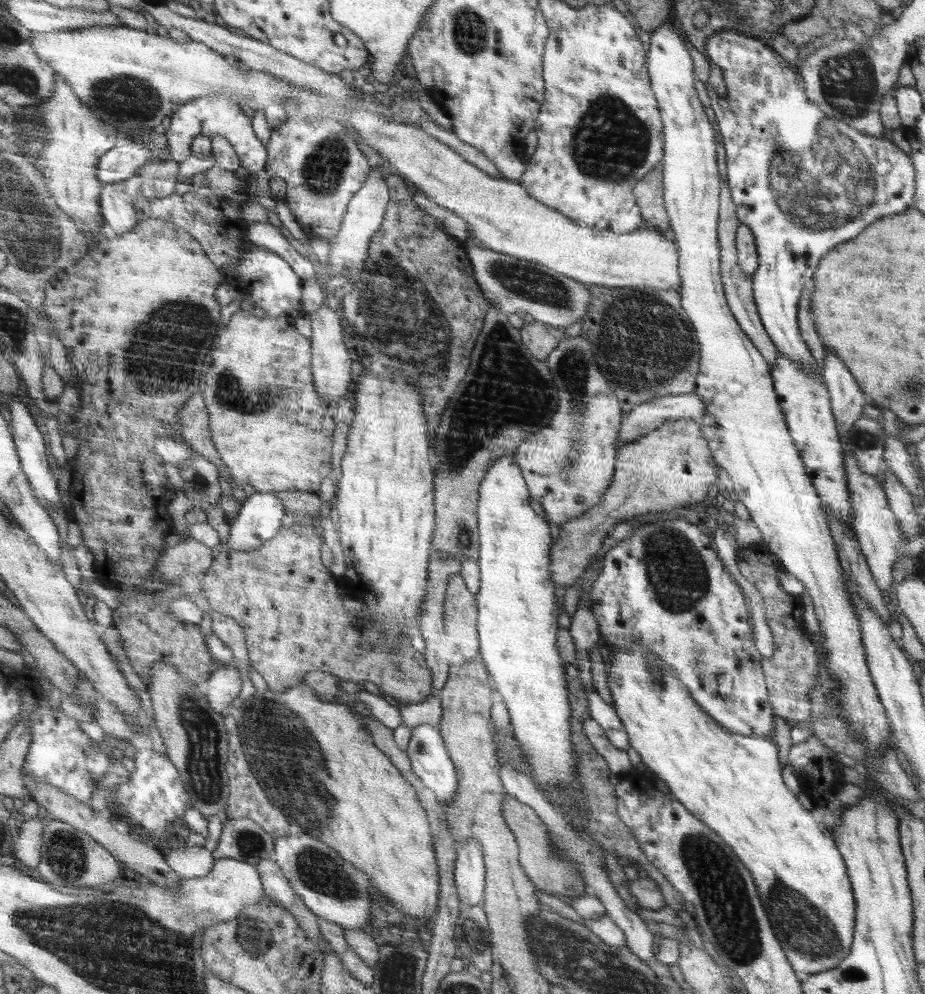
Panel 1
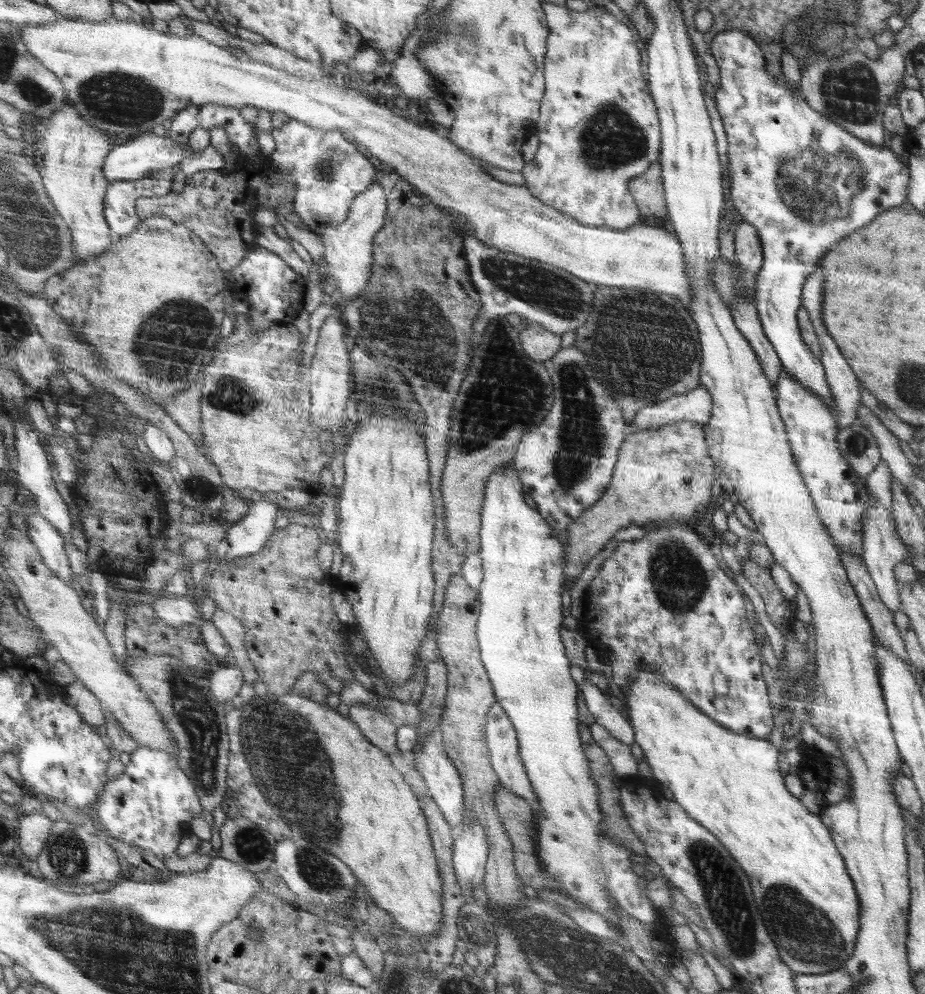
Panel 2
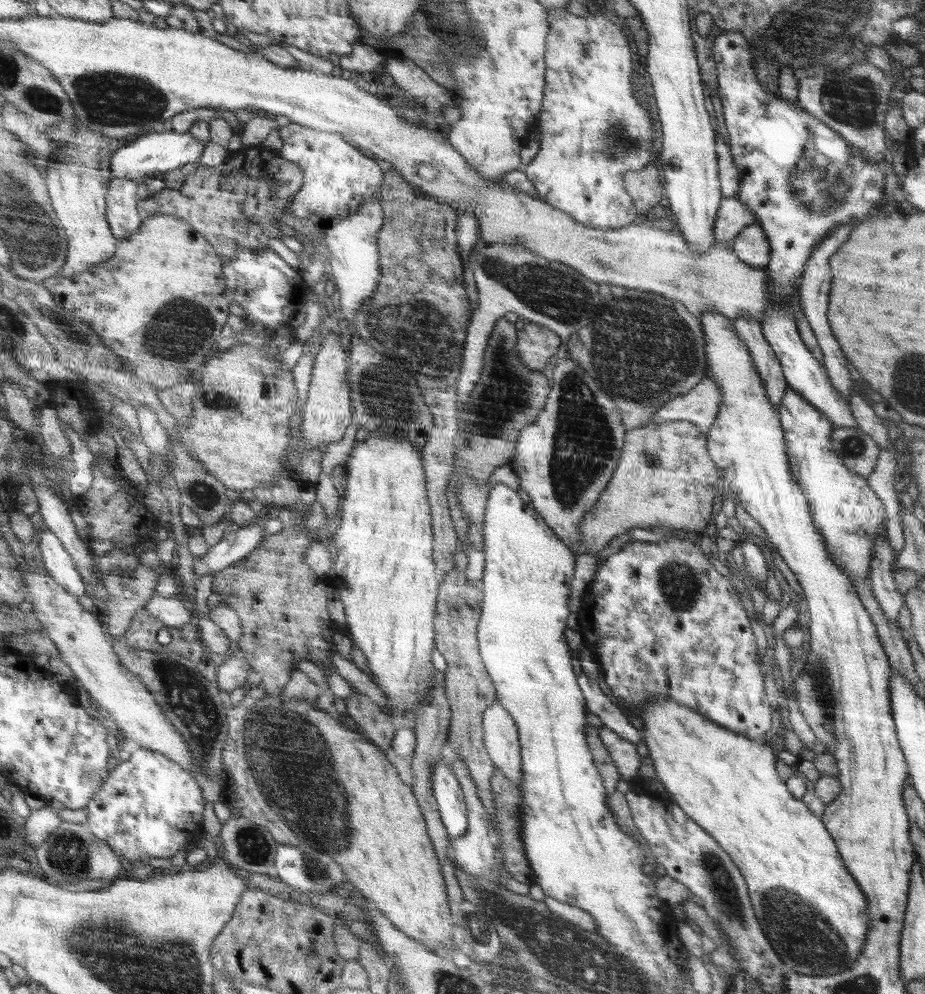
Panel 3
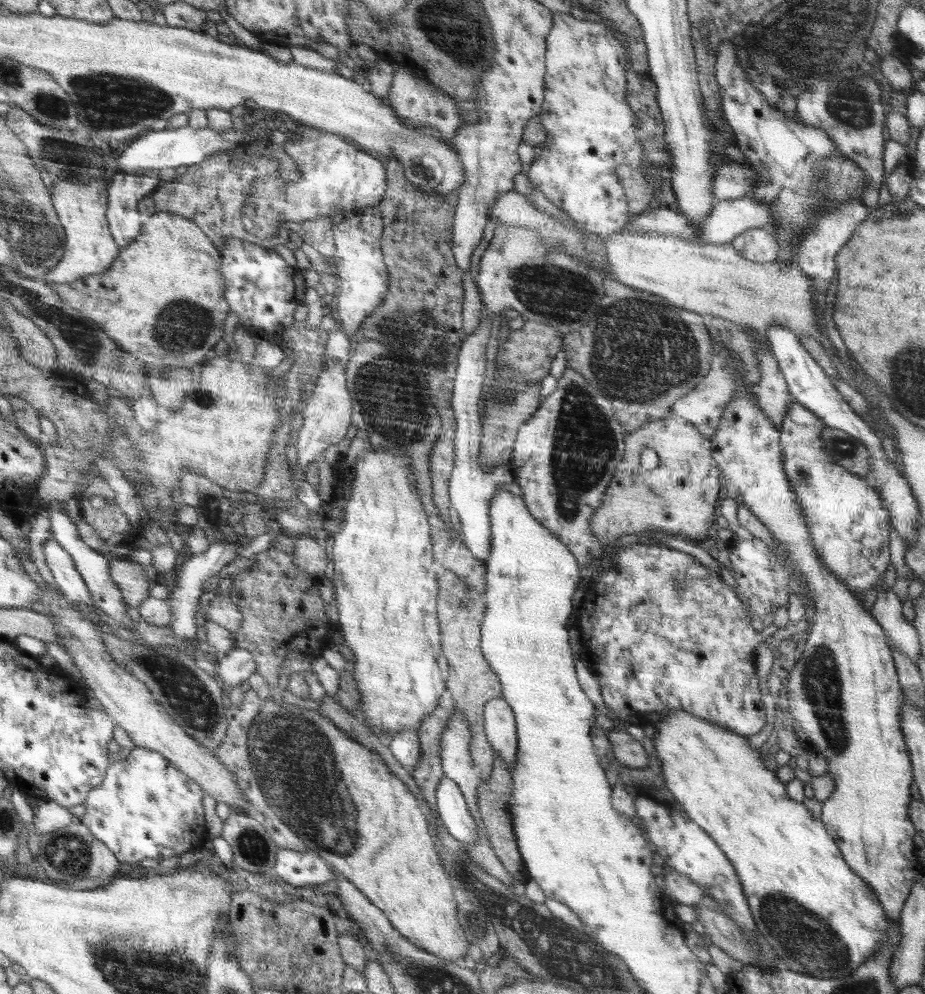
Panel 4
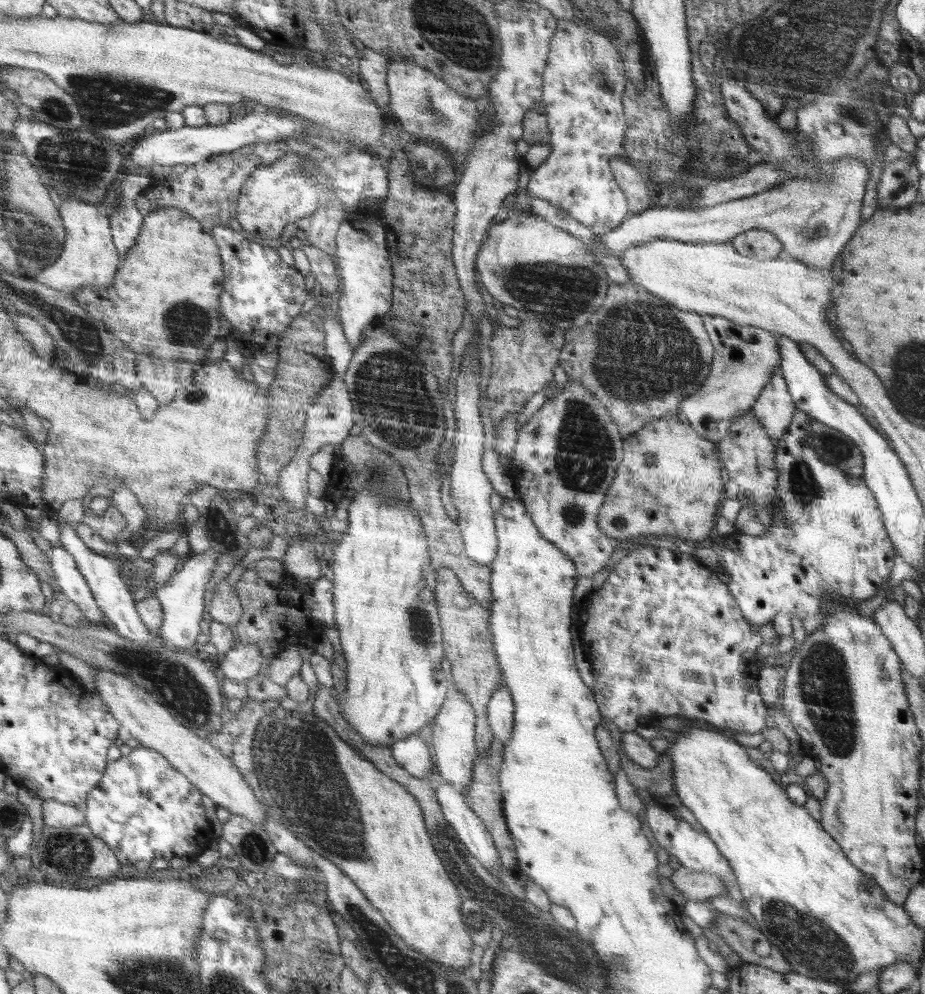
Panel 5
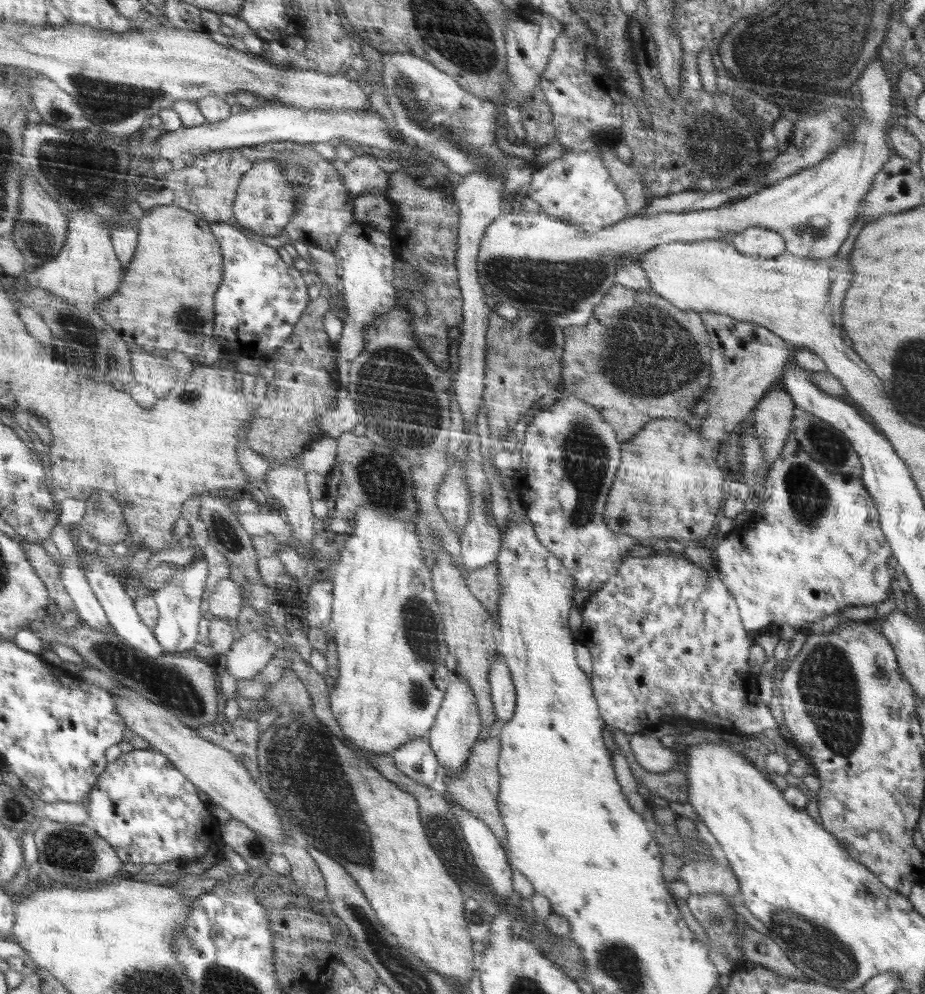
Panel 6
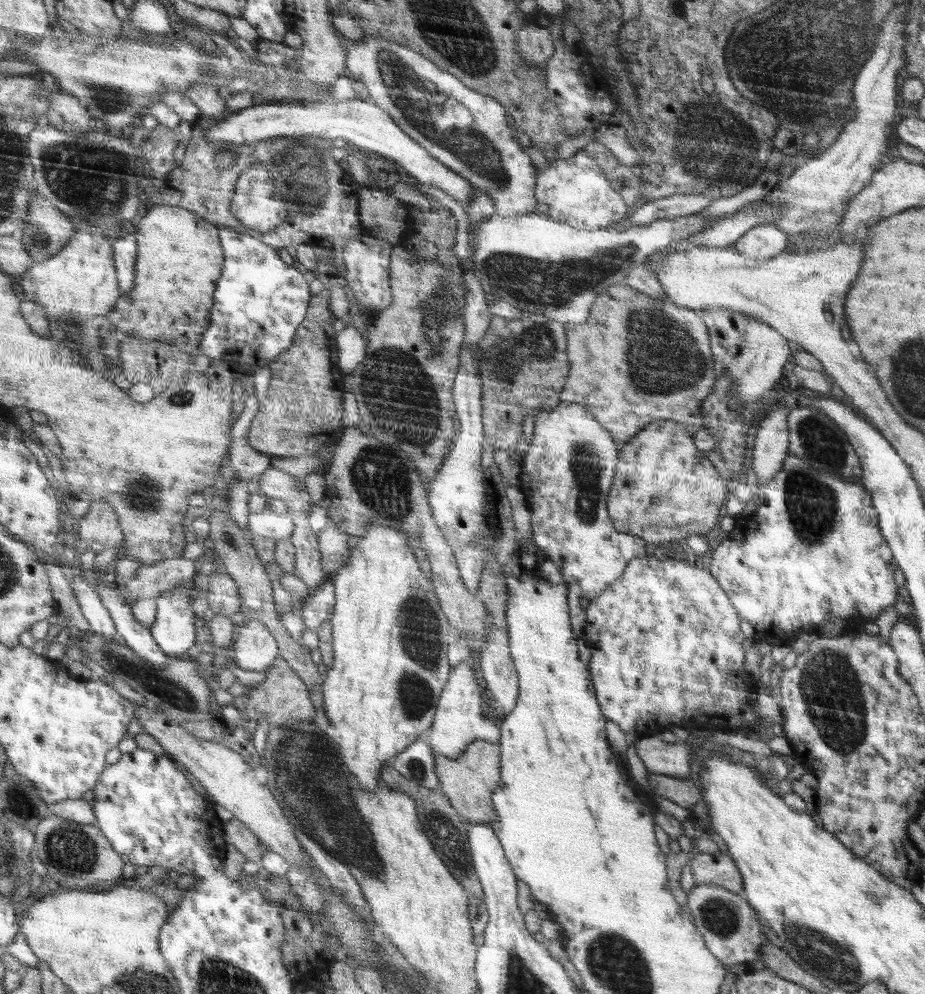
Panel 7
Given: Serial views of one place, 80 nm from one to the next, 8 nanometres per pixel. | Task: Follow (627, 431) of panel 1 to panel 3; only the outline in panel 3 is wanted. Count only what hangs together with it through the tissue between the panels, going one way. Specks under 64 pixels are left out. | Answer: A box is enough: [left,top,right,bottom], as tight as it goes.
[652,376,721,434]

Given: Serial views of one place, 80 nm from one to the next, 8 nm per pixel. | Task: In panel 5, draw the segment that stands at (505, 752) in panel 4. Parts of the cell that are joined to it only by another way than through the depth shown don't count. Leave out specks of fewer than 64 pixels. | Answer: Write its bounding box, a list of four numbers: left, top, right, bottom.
[488,677,515,745]

